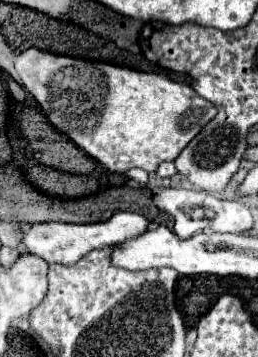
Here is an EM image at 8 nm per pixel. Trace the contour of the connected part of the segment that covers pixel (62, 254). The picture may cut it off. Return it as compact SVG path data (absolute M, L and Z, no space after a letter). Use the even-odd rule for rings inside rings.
M121 211L115 213L109 221L103 223L93 223L93 225L71 225L71 223L37 223L31 227L31 231L25 233L25 245L29 249L29 253L43 257L49 265L51 263L59 263L65 267L71 267L79 261L79 257L83 257L85 253L89 253L91 249L101 249L105 245L113 245L113 243L121 243L125 239L131 239L139 233L143 233L147 229L147 219L139 213L129 213L129 211Z

